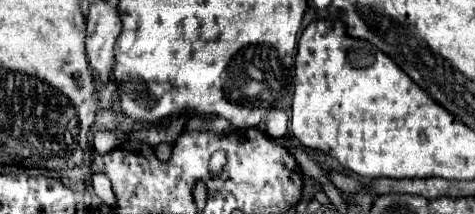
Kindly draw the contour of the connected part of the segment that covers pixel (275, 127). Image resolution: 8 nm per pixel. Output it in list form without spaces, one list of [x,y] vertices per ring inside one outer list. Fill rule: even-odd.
[[[271,110],[263,118],[263,124],[265,124],[269,136],[273,136],[273,138],[285,138],[287,136],[287,114],[283,110]]]

